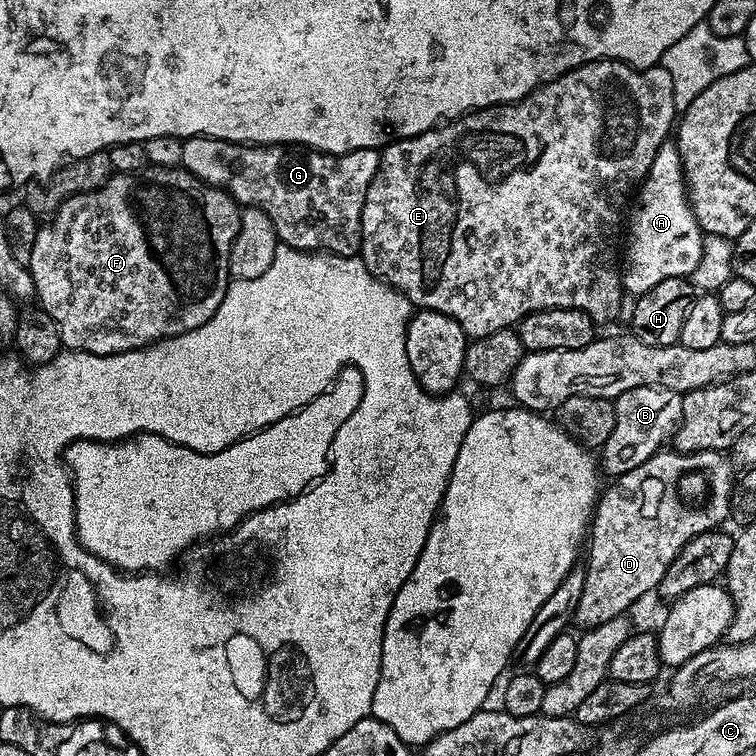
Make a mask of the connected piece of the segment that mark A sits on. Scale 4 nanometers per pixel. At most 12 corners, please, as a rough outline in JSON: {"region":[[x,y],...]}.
{"region":[[665,142],[626,220],[629,297],[691,277],[706,234]]}

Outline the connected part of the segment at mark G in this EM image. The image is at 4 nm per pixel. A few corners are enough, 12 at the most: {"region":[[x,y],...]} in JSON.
{"region":[[191,136],[180,167],[272,220],[356,256],[381,149],[335,156]]}

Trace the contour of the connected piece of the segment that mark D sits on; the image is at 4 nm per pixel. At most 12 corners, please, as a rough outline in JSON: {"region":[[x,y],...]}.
{"region":[[723,451],[656,452],[601,491],[581,629],[655,593],[732,512]]}

